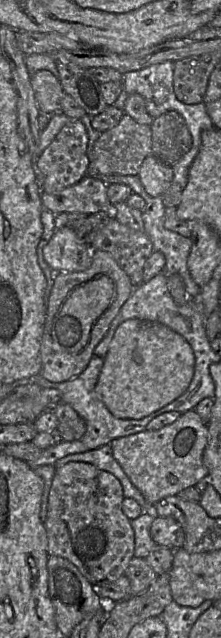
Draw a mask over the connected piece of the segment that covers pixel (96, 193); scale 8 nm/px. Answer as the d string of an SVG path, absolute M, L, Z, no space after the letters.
M89 175L58 193L42 192L41 202L44 209L55 214L62 212L94 214L99 211L112 210L107 197L107 185Z

